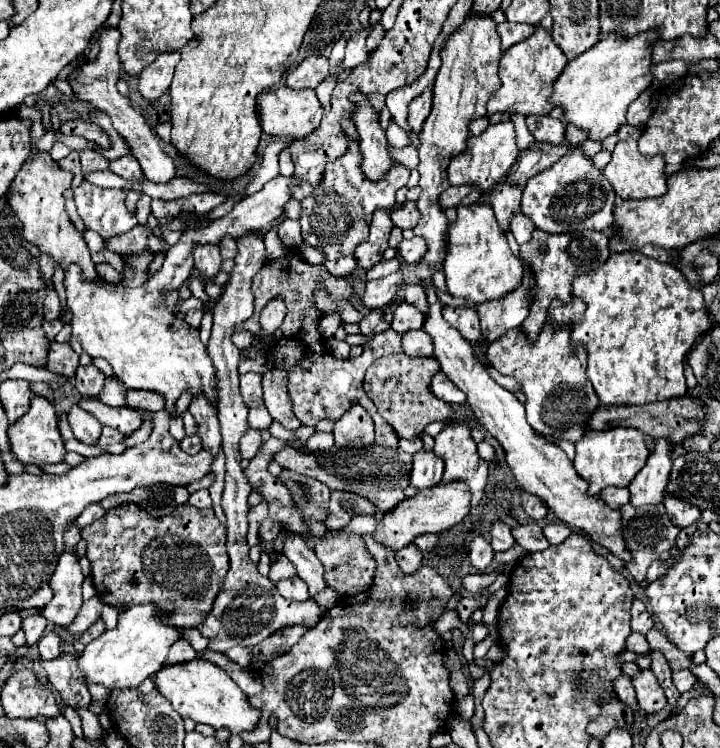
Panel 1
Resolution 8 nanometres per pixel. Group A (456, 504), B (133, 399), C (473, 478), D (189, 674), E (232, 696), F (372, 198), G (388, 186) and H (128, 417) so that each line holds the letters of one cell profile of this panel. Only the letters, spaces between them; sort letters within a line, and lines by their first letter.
A
B
C
D E
F G
H

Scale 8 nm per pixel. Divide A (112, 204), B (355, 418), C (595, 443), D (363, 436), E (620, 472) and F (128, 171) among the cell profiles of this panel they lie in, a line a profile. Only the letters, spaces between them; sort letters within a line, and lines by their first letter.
A
B D
C E
F

